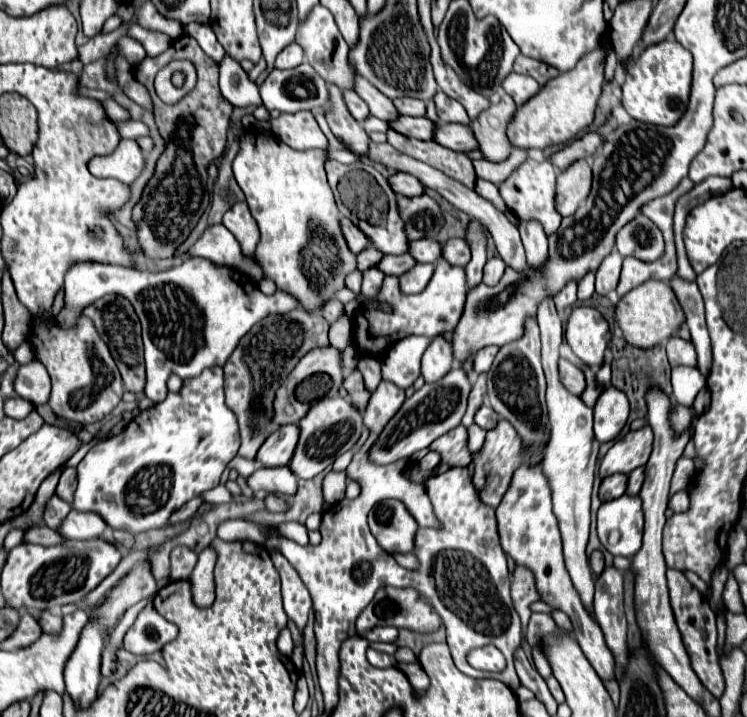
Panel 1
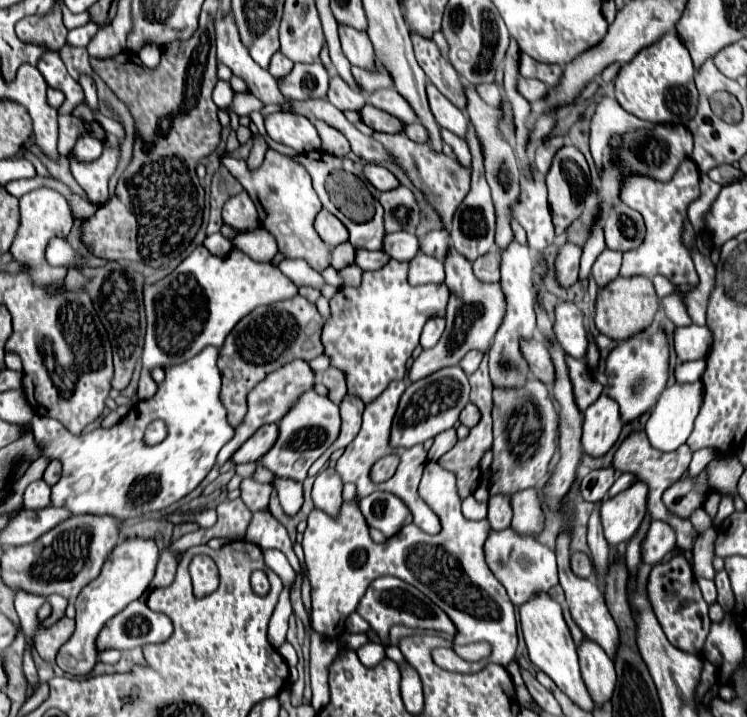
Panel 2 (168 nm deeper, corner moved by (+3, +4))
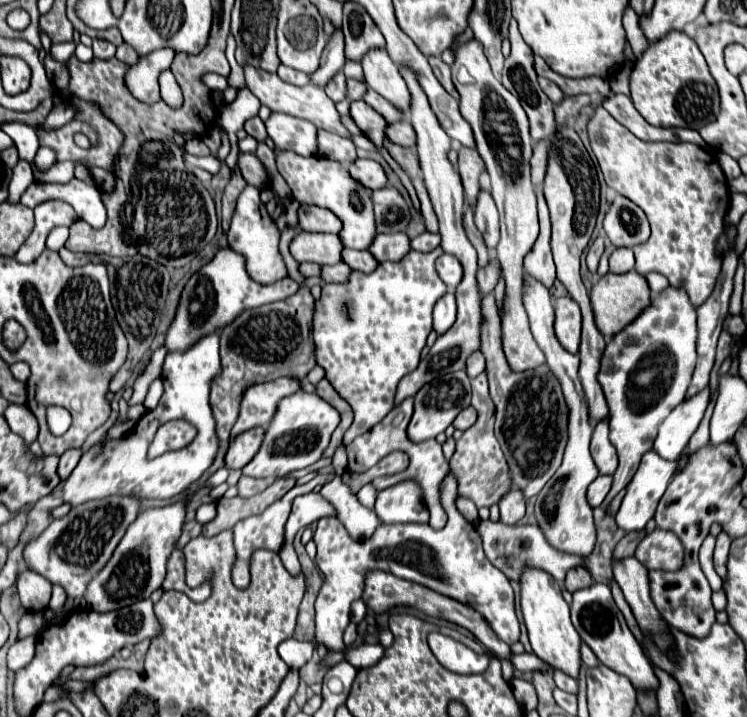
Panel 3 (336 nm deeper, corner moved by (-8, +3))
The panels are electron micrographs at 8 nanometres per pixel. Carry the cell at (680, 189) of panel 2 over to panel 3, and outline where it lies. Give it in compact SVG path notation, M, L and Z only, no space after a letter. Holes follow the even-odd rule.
M602 106L596 108L588 122L588 138L604 180L618 194L630 198L640 206L650 222L652 234L644 244L634 246L636 270L644 276L648 272L660 272L672 286L684 288L694 306L700 306L712 294L718 274L722 270L722 256L716 252L716 242L724 232L724 216L730 206L730 190L726 176L718 164L718 158L690 142L644 142L630 134L620 122L616 122Z

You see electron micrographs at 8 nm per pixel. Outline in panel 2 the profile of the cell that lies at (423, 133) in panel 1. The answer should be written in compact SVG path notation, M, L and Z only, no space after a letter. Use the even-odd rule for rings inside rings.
M365 105L365 109L361 109L361 117L363 121L373 127L375 131L383 131L383 133L401 133L405 129L403 121L397 117L391 117L389 113L373 107L373 105Z

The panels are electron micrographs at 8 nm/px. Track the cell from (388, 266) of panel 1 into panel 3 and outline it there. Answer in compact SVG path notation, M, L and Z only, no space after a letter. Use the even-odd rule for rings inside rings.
M342 250L342 260L352 268L352 270L362 270L362 272L372 272L376 268L376 258L372 258L372 254L368 254L366 250Z

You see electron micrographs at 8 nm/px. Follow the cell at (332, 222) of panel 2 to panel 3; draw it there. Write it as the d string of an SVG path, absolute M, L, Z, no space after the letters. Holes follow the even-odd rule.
M300 206L298 210L298 226L306 232L340 232L338 218L324 208L318 206Z

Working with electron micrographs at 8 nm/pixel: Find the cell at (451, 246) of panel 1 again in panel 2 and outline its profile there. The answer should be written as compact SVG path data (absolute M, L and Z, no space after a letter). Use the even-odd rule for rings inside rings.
M447 229L431 231L425 239L421 239L421 251L439 261L443 261L449 255L449 247L451 247L451 237Z

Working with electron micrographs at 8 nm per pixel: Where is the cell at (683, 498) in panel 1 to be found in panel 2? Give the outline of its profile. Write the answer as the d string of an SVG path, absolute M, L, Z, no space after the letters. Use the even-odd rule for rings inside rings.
M695 509L693 513L691 513L691 523L693 523L693 527L695 527L695 531L705 531L705 529L709 529L711 527L711 517L705 513L705 509Z

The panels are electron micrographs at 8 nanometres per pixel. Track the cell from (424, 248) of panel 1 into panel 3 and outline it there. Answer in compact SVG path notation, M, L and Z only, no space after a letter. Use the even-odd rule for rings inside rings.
M392 232L392 234L376 234L376 238L372 240L368 252L378 260L400 260L404 258L404 254L410 252L408 248L408 236L404 232Z

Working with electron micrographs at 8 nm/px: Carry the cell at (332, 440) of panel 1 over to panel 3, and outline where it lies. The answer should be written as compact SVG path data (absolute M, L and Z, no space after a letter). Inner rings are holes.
M294 392L278 402L276 414L272 416L260 450L256 456L242 468L242 474L256 476L256 478L282 478L288 476L290 472L302 470L316 460L320 460L324 448L330 442L330 436L334 428L338 426L340 418L336 408L328 406L322 398L316 398L316 394L306 394L306 392Z

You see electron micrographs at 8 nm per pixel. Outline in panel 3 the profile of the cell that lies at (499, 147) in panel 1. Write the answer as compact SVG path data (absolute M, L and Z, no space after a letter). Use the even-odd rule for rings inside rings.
M480 190L476 212L474 212L474 222L478 230L484 234L484 242L488 242L488 248L494 250L496 242L500 240L500 226L498 226L496 204L492 202L490 190Z

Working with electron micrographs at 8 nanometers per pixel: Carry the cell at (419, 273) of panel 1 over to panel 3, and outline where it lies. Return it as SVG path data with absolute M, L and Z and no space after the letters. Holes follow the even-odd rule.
M442 254L436 260L436 270L438 270L440 278L444 280L444 284L448 286L448 290L456 290L456 286L462 280L462 274L464 274L462 264L458 262L458 258L452 256L452 254Z

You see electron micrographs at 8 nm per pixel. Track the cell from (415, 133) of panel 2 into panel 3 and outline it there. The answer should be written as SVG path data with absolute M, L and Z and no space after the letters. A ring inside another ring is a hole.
M398 120L398 122L386 126L386 140L392 144L410 148L416 144L416 134L414 134L412 124L408 120Z

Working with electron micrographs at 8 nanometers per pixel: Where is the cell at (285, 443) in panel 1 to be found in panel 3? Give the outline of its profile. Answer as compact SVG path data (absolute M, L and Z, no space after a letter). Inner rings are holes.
M252 428L252 430L246 430L246 432L234 436L230 440L230 446L224 456L226 468L230 468L230 470L244 468L244 464L248 464L254 458L256 448L260 448L262 436L264 436L264 428Z

